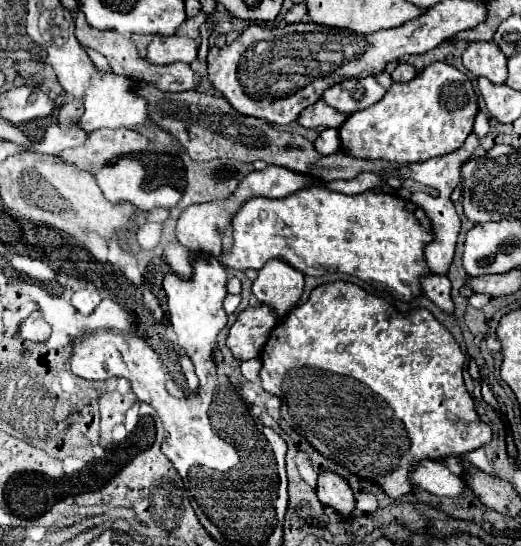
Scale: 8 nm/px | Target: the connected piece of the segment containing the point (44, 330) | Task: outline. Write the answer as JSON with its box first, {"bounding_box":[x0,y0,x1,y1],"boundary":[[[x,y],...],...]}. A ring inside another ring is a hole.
{"bounding_box":[20,310,50,342],"boundary":[[[36,310],[32,312],[20,326],[20,336],[24,340],[34,340],[34,342],[46,342],[50,338],[50,326],[44,320],[42,312]]]}

